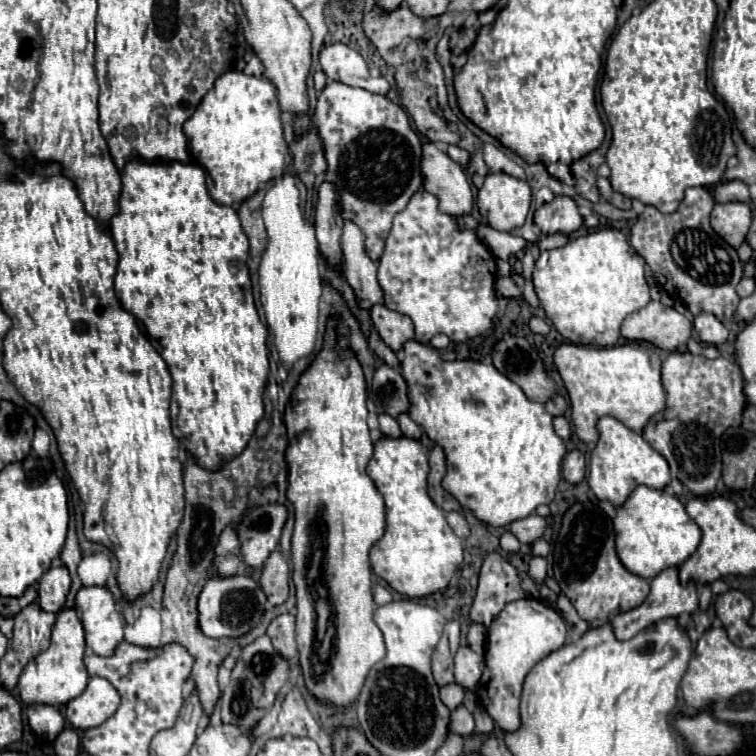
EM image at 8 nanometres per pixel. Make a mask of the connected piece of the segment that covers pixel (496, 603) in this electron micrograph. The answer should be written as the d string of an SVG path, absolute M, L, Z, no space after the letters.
M497 552L489 554L479 572L479 588L471 606L471 620L485 628L505 604L525 598L517 570Z

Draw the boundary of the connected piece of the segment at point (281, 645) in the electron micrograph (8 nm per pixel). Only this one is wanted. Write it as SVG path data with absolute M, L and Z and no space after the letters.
M287 612L287 614L277 616L269 624L267 636L271 638L271 642L277 648L277 652L281 656L285 656L287 660L291 660L297 654L297 644L295 644L295 616L293 614Z

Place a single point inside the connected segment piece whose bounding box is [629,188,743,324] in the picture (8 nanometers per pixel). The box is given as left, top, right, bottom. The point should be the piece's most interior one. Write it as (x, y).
(706, 269)

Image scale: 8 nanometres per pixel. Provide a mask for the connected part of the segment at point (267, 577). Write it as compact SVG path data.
M273 552L267 558L261 574L261 588L273 606L281 606L289 598L289 566L279 552Z

